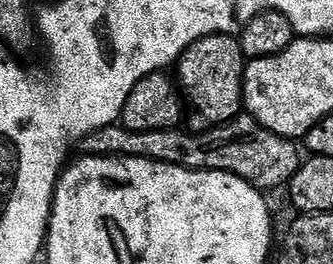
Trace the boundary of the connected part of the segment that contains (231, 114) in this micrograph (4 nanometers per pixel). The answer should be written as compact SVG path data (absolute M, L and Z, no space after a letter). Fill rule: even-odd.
M220 34L218 36L202 36L195 44L190 44L184 50L177 61L179 76L177 83L181 89L181 95L189 109L189 116L196 120L203 130L210 130L225 124L230 124L236 116L240 115L243 108L243 69L245 57L238 39L231 34Z

